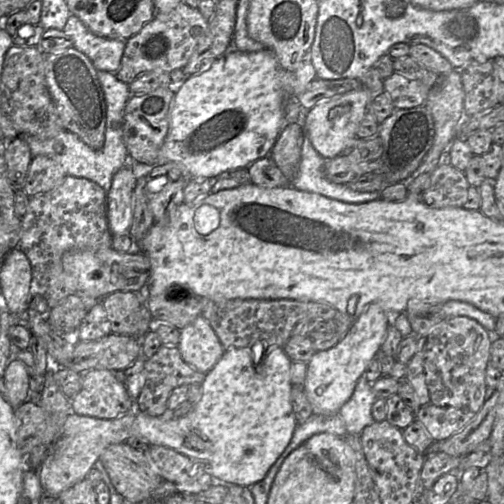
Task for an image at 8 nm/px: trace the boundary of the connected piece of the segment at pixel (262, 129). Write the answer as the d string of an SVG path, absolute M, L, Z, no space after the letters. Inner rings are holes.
M230 48L222 57L216 59L207 69L187 78L175 93L170 106L169 130L159 151L158 163L156 165L175 162L180 165L182 172L188 177L188 179L213 178L228 170L247 168L258 159L269 156L272 147L276 143L281 132L281 123L284 118L284 105L287 98L298 97L298 95L301 94L308 85L316 79L316 77L316 70L309 58L307 58L297 70L288 71L280 65L278 59L270 49L266 48L257 52L242 52Z

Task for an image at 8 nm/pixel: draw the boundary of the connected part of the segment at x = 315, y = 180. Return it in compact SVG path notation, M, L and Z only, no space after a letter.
M309 137L303 138L298 171L291 186L300 191L321 194L346 203L361 204L381 198L381 192L357 192L347 184L337 184L325 175L325 159L313 147Z

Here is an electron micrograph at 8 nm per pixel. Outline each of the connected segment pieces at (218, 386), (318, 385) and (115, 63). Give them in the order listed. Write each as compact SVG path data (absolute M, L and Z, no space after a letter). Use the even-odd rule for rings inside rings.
M234 348L224 352L215 366L205 374L202 382L202 396L192 411L181 418L174 419L173 412L162 416L151 416L140 410L129 411L115 419L99 419L71 412L62 427L45 460L38 477L43 490L55 498L66 489L85 479L95 466L101 453L112 444L124 443L130 437L143 437L150 446L165 446L193 459L207 460L212 467L212 476L230 484L251 487L261 481L271 466L290 443L298 423L291 403L291 364L292 360L284 348L270 349L264 361L255 364L251 348Z
M368 304L353 322L345 337L328 350L316 351L307 364L304 391L311 404L313 414L330 416L337 414L352 396L360 377L370 361L381 350L392 317L379 304Z
M70 15L63 31L71 38L73 47L90 58L97 71L119 70L127 41L98 36L75 15Z

